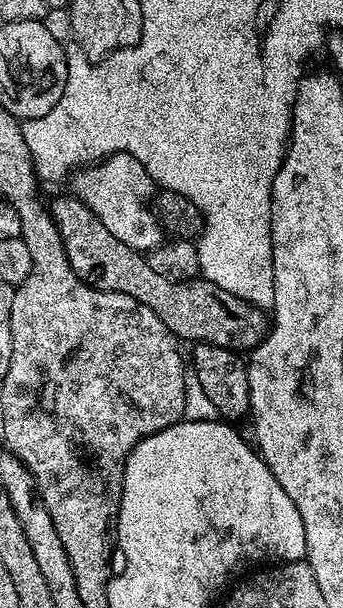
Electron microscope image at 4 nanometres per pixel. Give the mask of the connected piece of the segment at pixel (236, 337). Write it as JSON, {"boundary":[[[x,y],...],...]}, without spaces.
{"boundary":[[[58,195],[49,201],[48,210],[60,233],[68,265],[89,287],[136,297],[140,305],[148,305],[148,309],[168,325],[175,337],[182,341],[190,339],[191,344],[211,343],[235,353],[249,353],[266,338],[268,315],[263,308],[253,307],[248,301],[228,293],[228,289],[220,289],[220,285],[201,277],[177,283],[156,273],[143,252],[133,251],[124,241],[116,241],[116,237],[100,225],[100,217],[96,217],[92,209],[85,207],[77,197],[67,195]]]}

